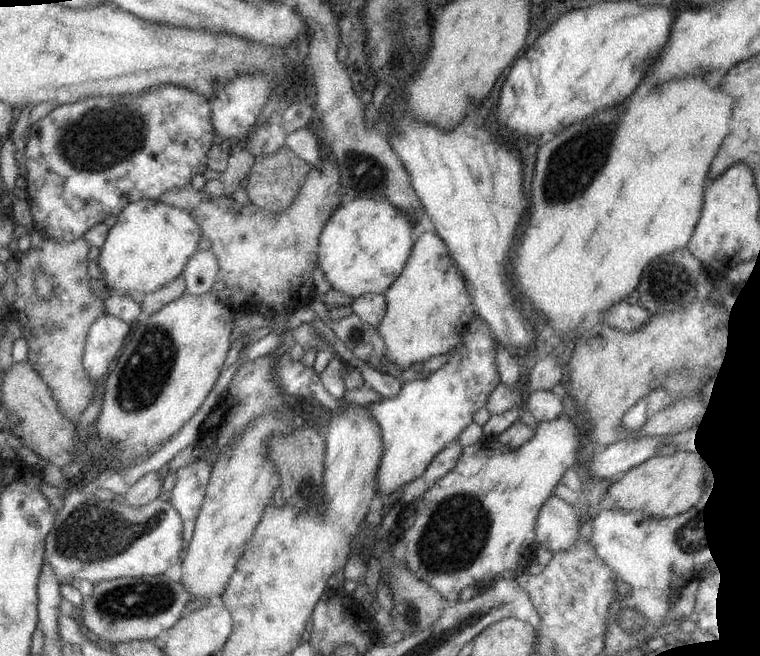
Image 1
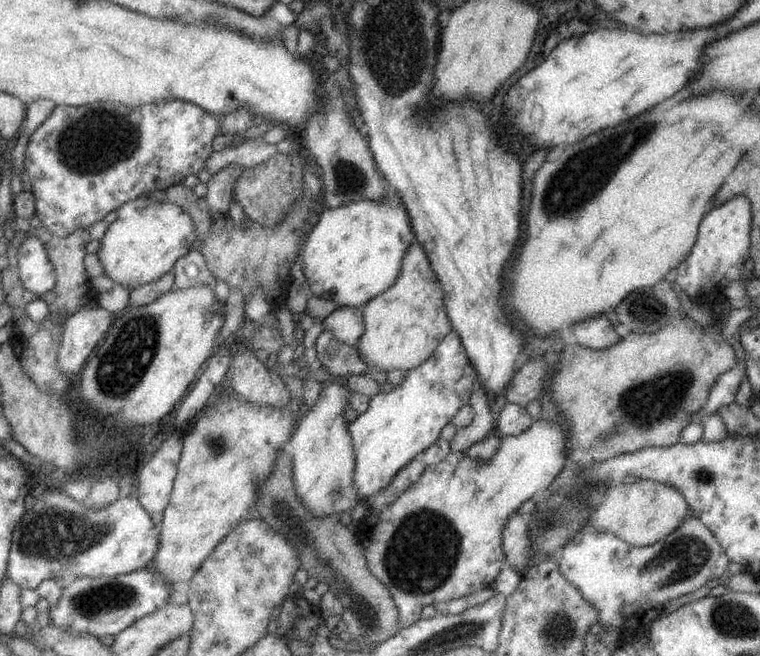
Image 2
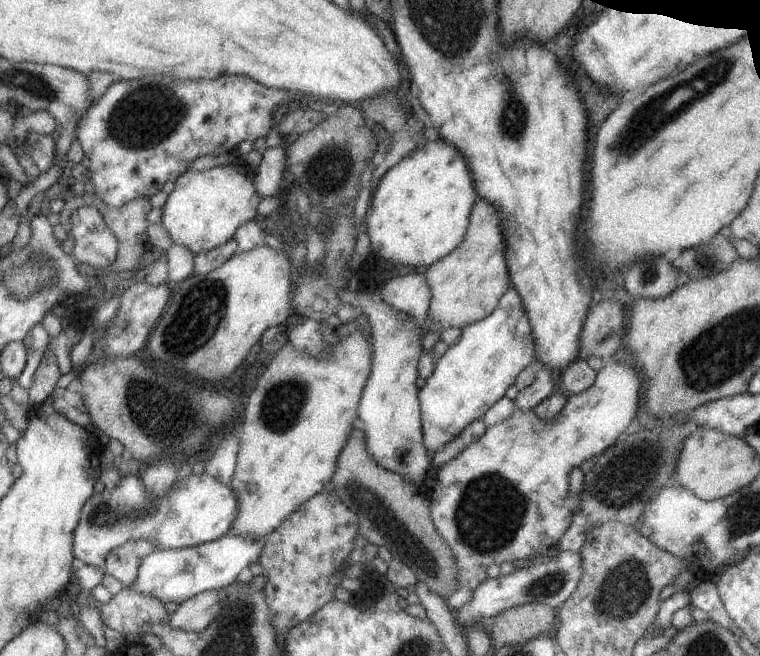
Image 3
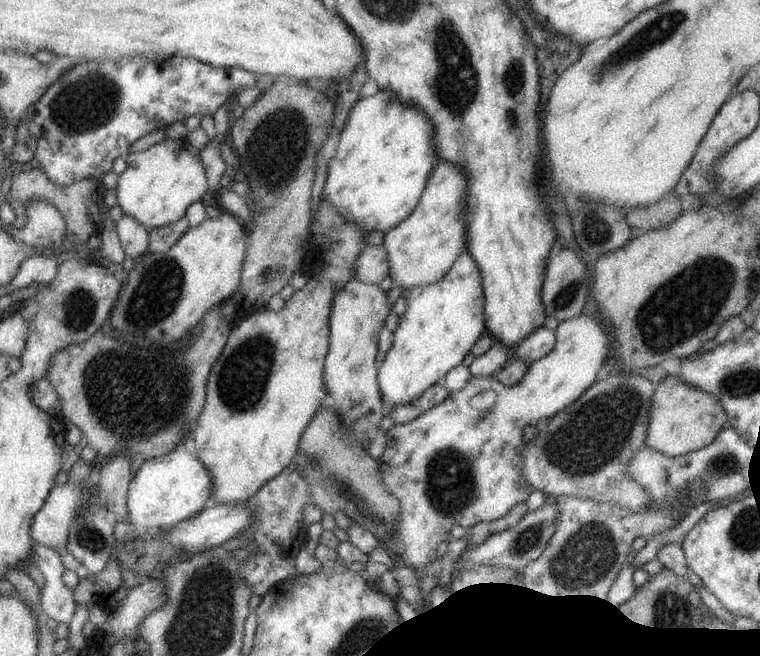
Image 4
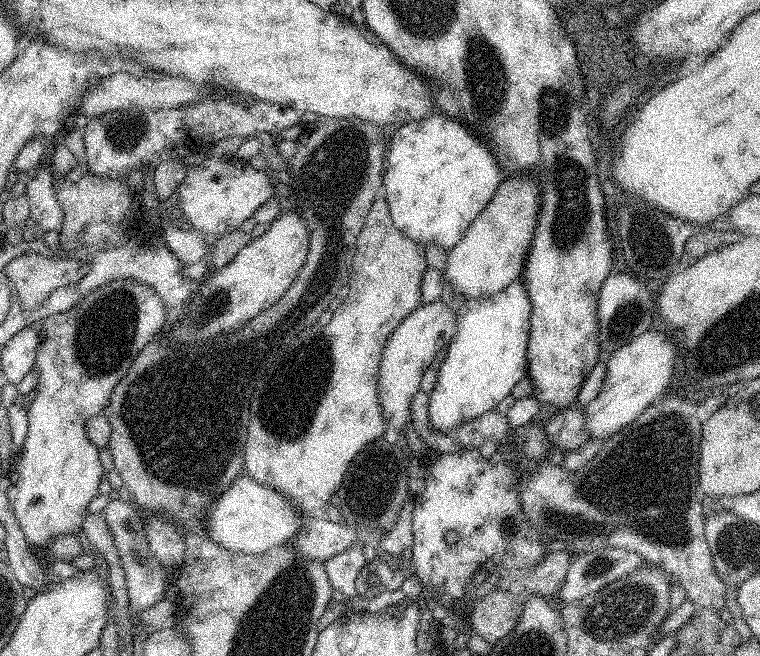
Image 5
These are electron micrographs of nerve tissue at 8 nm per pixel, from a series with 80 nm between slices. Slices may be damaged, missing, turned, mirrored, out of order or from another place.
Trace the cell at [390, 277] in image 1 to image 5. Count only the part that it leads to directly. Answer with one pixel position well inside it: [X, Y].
[438, 174]

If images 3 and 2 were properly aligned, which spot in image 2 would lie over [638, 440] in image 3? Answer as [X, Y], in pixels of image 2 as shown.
[573, 484]

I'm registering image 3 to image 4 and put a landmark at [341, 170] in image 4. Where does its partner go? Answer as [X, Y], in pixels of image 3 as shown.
[392, 199]

